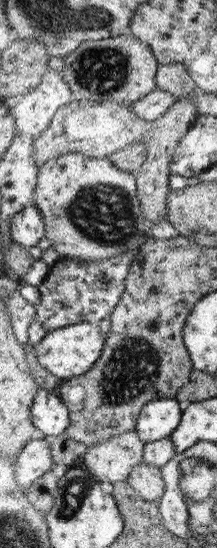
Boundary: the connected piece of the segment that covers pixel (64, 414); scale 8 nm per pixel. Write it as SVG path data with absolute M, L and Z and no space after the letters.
M42 389L32 407L32 416L40 435L51 439L68 432L72 423L69 406L61 398L58 390Z

